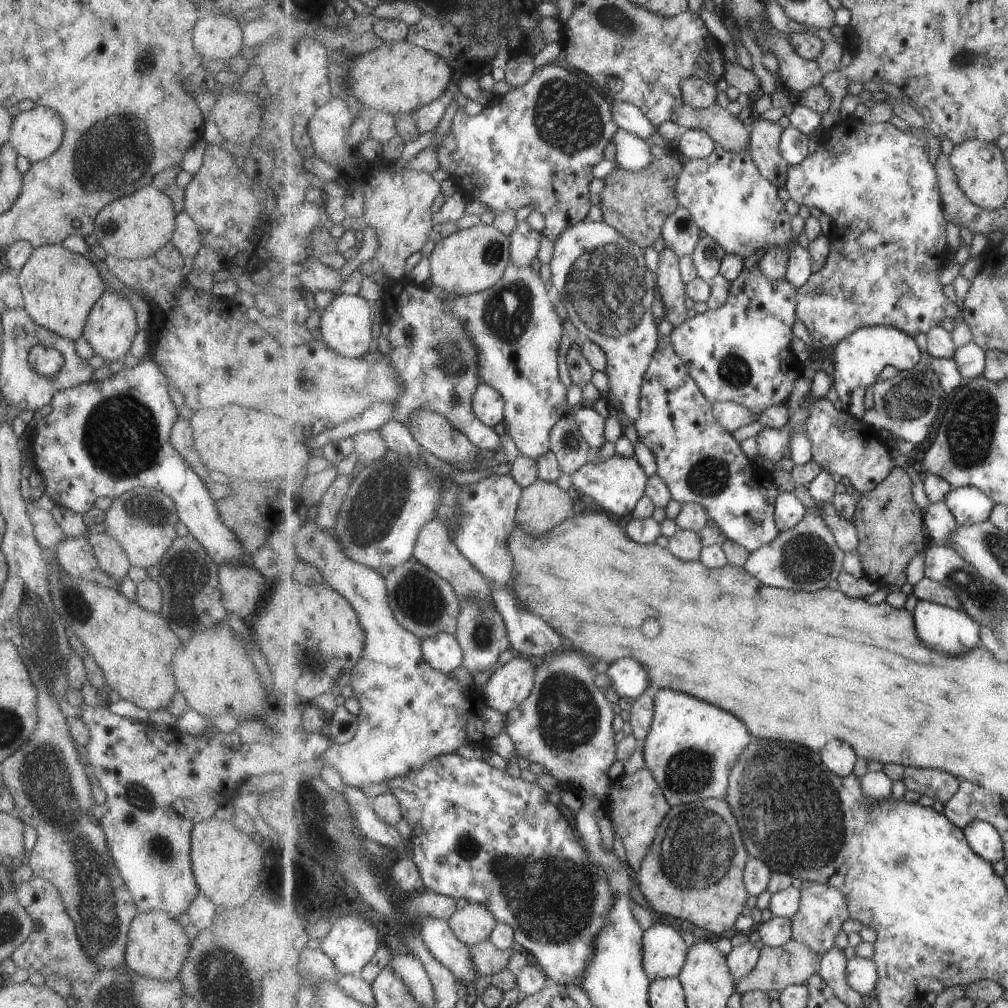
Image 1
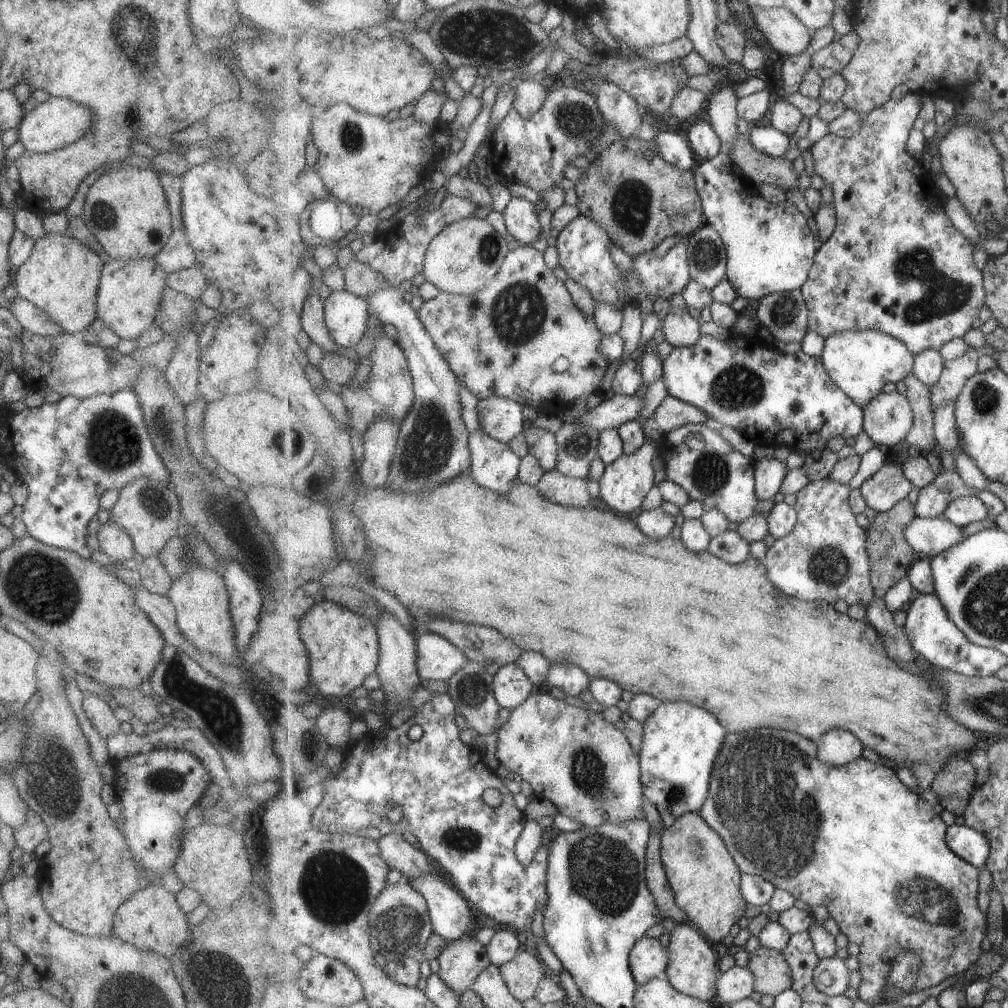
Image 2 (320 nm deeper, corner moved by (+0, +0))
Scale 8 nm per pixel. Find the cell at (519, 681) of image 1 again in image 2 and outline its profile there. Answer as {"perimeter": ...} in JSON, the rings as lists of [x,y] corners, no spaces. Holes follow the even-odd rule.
{"perimeter":[[[517,662],[501,665],[494,674],[496,699],[509,710],[520,707],[537,690],[526,670]]]}

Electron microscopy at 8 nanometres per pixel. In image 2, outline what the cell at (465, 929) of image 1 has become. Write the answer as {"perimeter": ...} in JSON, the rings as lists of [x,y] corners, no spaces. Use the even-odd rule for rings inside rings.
{"perimeter":[[[474,936],[447,945],[438,962],[438,973],[443,982],[459,995],[471,989],[482,972],[492,963],[487,945],[483,946]]]}

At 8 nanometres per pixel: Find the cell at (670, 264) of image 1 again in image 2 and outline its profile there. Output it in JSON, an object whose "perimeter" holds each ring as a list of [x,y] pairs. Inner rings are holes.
{"perimeter":[[[689,306],[681,308],[669,308],[667,316],[663,322],[662,329],[665,334],[665,339],[673,347],[688,347],[694,345],[702,336],[701,323],[697,322],[689,310]]]}

